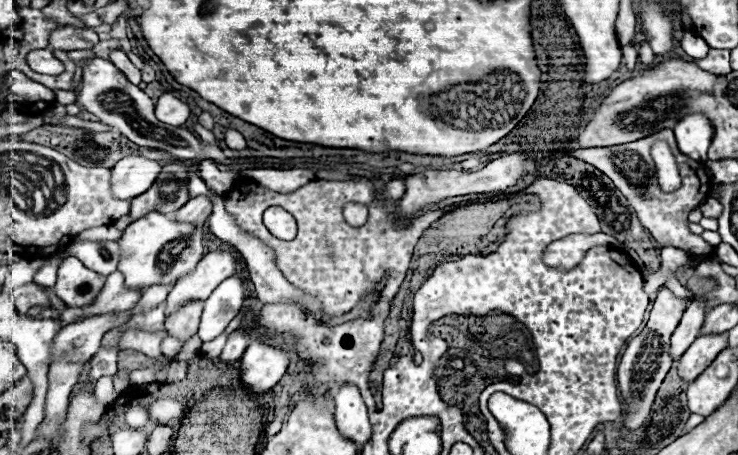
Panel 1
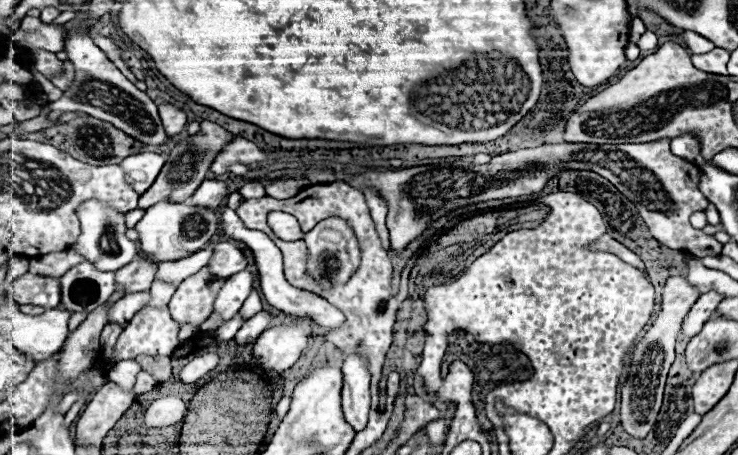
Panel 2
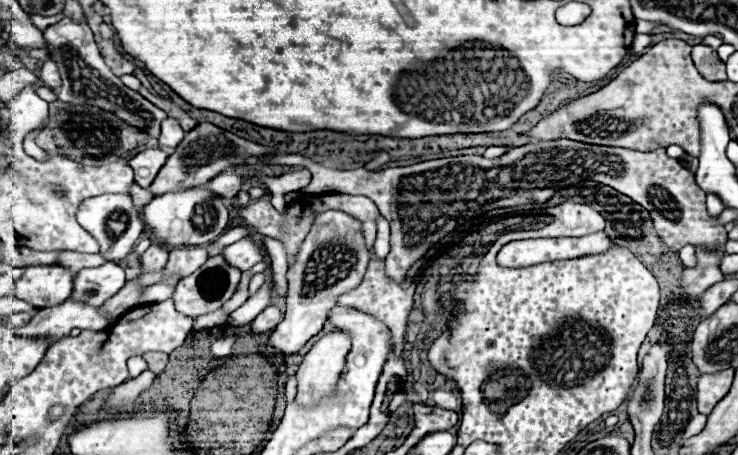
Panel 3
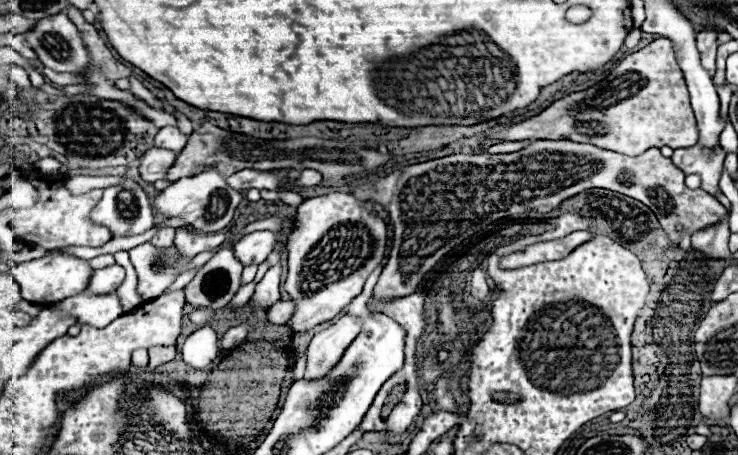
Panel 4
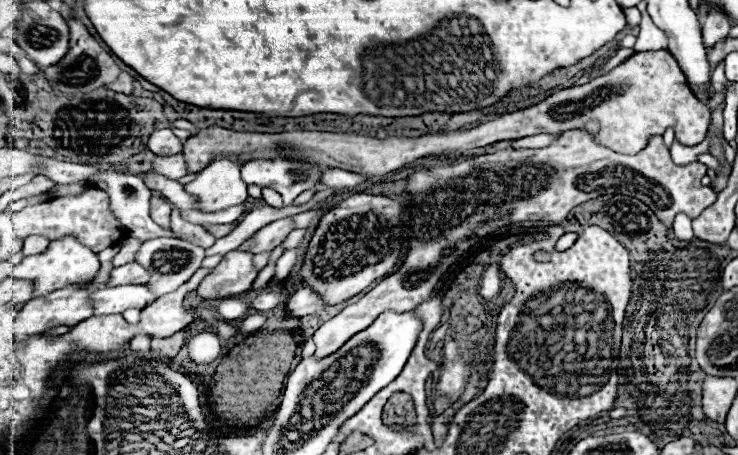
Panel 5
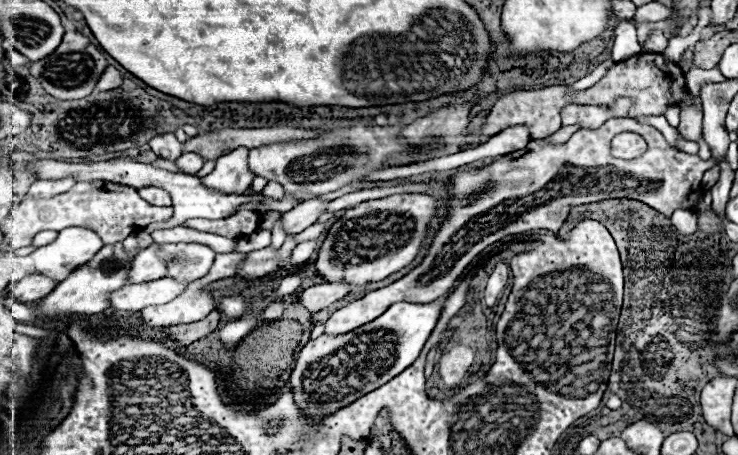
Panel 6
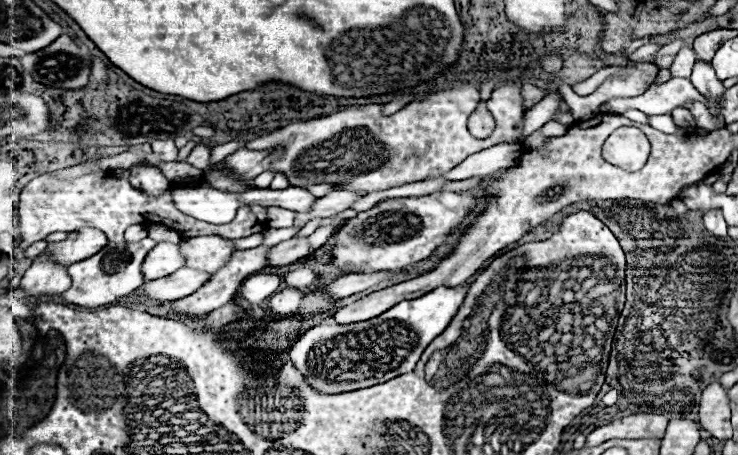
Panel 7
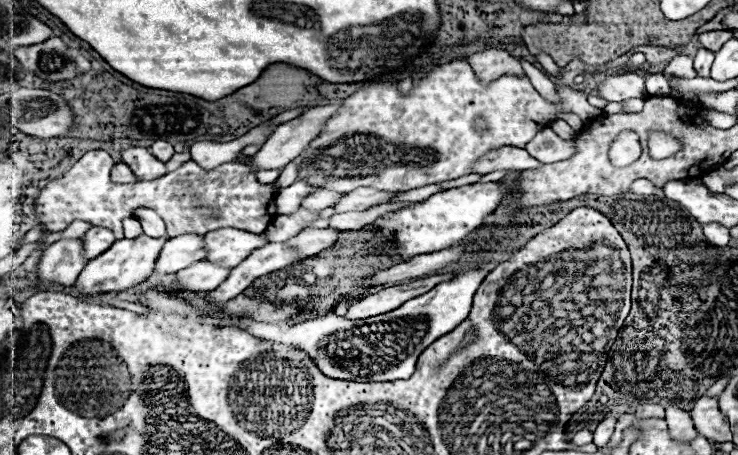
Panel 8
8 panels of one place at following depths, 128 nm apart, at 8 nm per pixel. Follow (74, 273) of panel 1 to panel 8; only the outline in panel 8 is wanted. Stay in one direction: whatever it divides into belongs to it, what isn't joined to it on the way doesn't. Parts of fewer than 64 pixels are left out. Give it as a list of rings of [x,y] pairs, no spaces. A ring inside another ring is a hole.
[[[184,234],[166,240],[164,248],[160,250],[160,256],[156,260],[156,274],[174,274],[178,270],[184,270],[188,264],[204,260],[206,250],[202,246],[202,236],[196,234]]]

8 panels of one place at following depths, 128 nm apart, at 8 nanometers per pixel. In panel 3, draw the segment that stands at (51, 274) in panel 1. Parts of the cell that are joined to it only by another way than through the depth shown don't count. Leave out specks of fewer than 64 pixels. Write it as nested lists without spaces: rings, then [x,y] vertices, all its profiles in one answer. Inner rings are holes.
[[[64,250],[56,258],[56,264],[64,264],[66,268],[76,268],[76,272],[80,268],[92,268],[92,266],[100,266],[104,262],[106,260],[100,254],[80,254],[80,252],[68,252],[68,250]]]

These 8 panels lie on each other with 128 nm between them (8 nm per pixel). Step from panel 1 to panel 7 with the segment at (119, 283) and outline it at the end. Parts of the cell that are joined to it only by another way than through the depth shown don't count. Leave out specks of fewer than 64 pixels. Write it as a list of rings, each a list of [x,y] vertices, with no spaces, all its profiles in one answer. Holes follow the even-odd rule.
[[[134,166],[132,172],[134,174],[132,174],[130,184],[134,188],[140,188],[142,192],[148,192],[148,196],[162,196],[170,186],[170,180],[166,180],[158,168]]]

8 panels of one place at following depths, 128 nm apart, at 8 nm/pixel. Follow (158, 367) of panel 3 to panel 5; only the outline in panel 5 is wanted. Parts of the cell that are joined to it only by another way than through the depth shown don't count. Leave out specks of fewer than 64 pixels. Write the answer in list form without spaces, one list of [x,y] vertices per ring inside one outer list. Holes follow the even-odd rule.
[[[176,332],[170,338],[152,338],[152,352],[158,358],[174,358],[186,342],[186,332]]]

